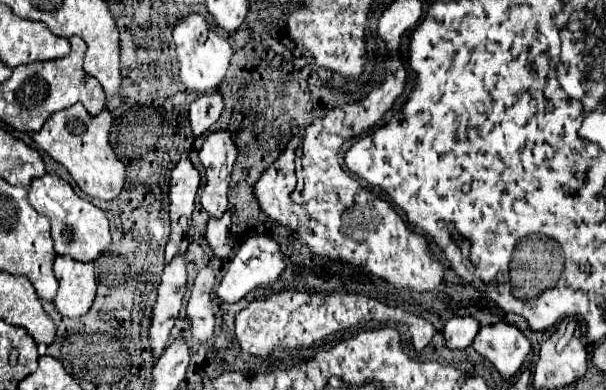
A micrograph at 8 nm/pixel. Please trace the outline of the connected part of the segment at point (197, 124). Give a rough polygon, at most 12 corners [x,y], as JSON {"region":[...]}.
{"region":[[220,93],[200,95],[190,105],[194,137],[220,119]]}

